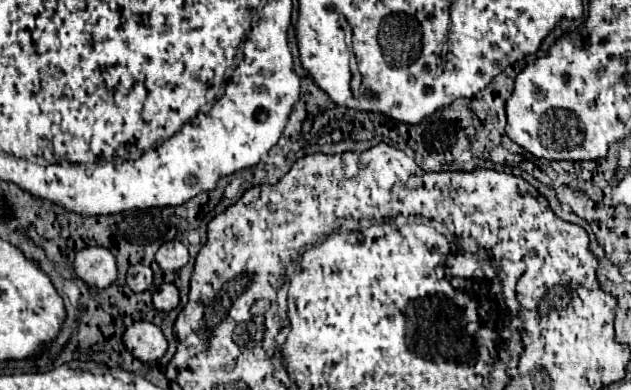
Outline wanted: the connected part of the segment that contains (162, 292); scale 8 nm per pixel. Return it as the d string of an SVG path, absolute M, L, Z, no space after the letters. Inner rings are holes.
M162 284L156 292L154 292L154 306L158 310L170 312L180 304L180 292L174 284Z

